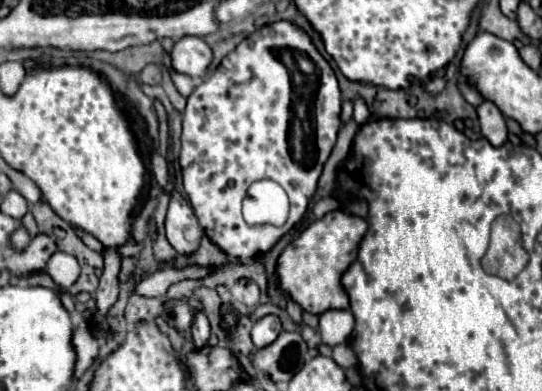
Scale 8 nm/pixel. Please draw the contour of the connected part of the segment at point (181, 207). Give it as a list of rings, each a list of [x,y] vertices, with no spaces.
[[[171,189],[171,203],[165,219],[165,229],[169,243],[177,253],[187,257],[195,255],[201,245],[203,229],[189,203],[175,189]]]

